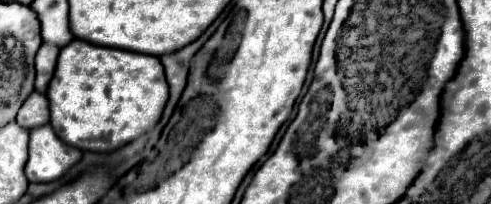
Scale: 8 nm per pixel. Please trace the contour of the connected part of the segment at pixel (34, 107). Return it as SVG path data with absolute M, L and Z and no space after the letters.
M32 91L30 97L24 101L24 105L20 107L16 121L26 127L26 129L34 129L38 125L44 125L50 121L50 109L48 109L48 97Z

